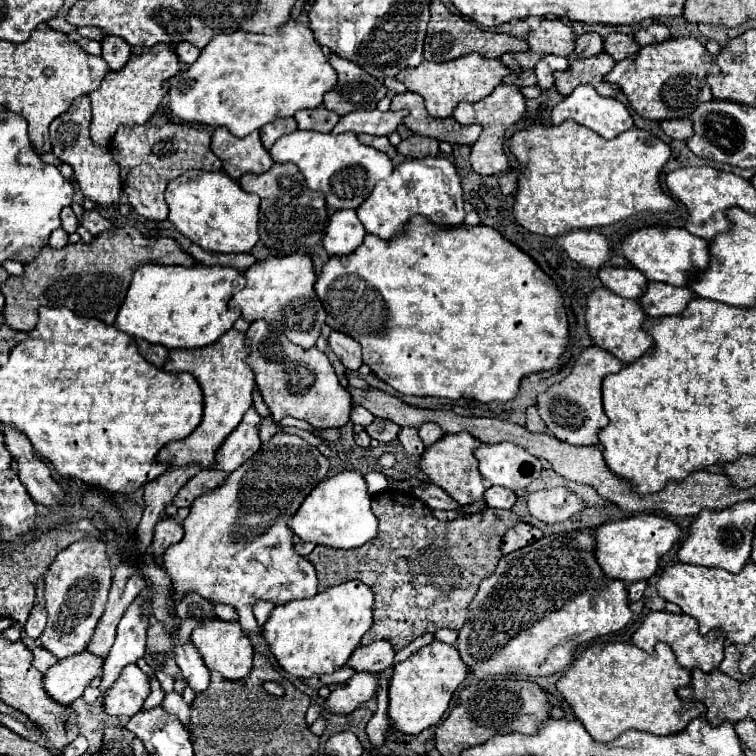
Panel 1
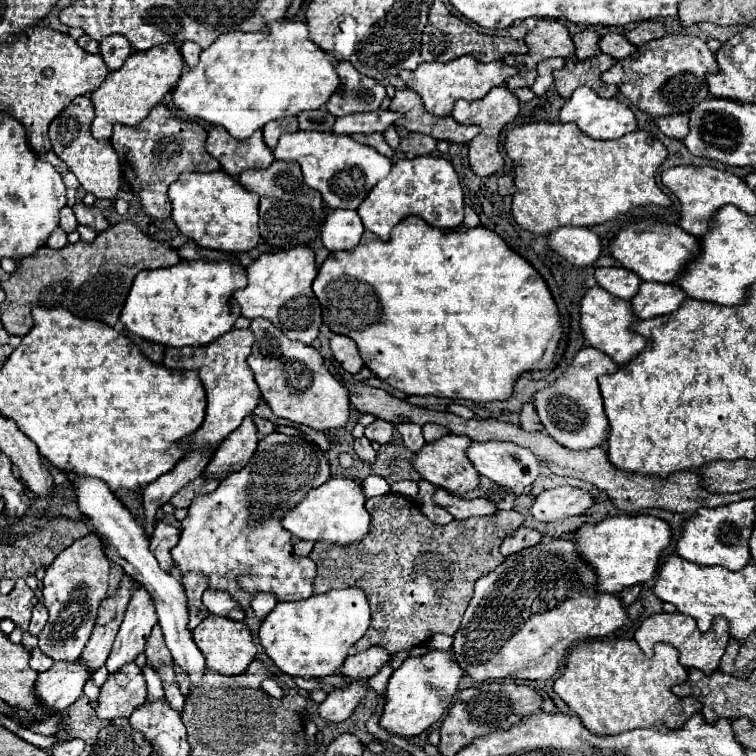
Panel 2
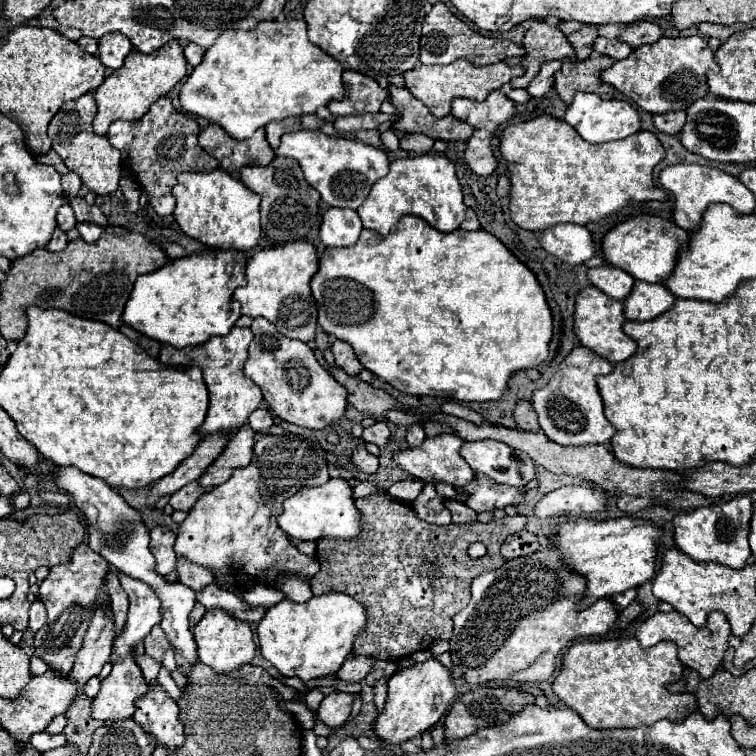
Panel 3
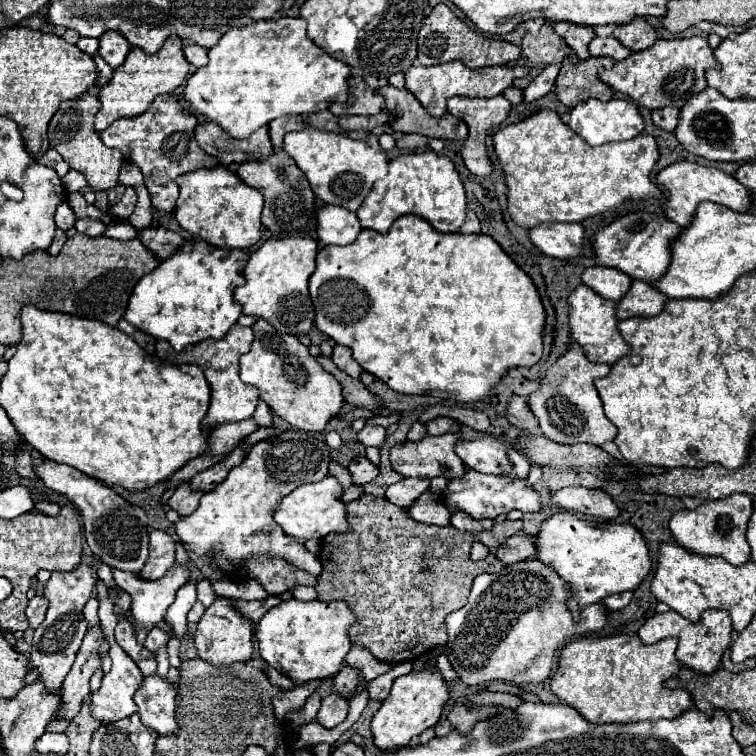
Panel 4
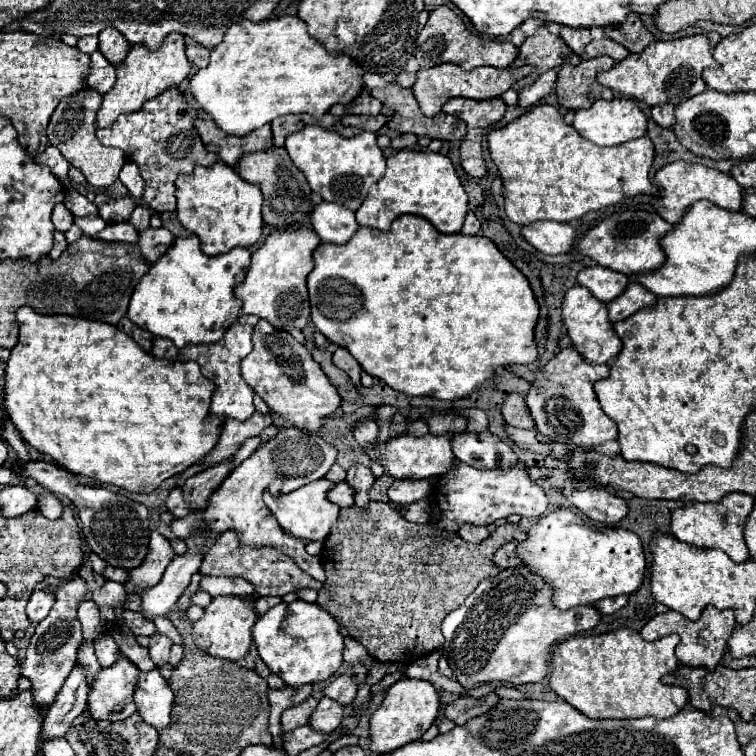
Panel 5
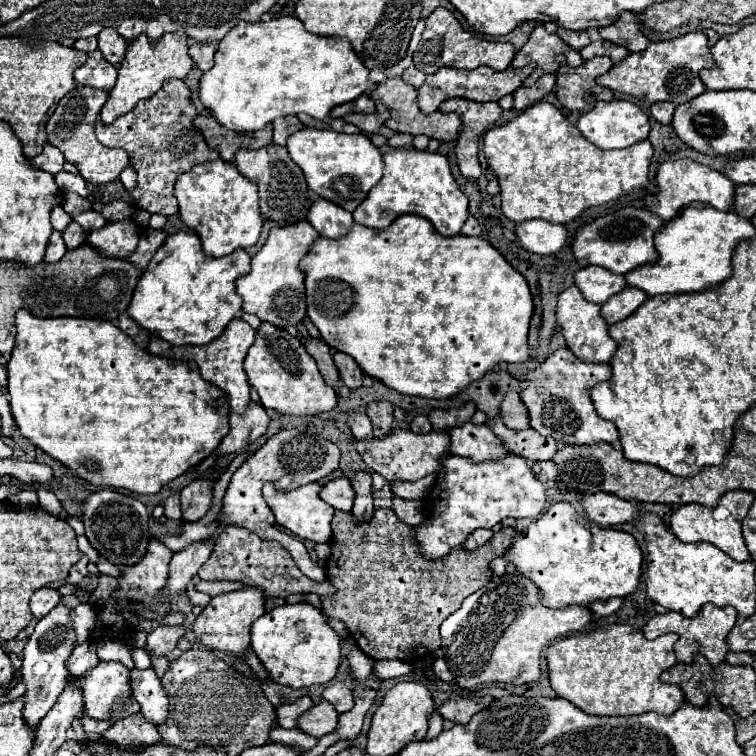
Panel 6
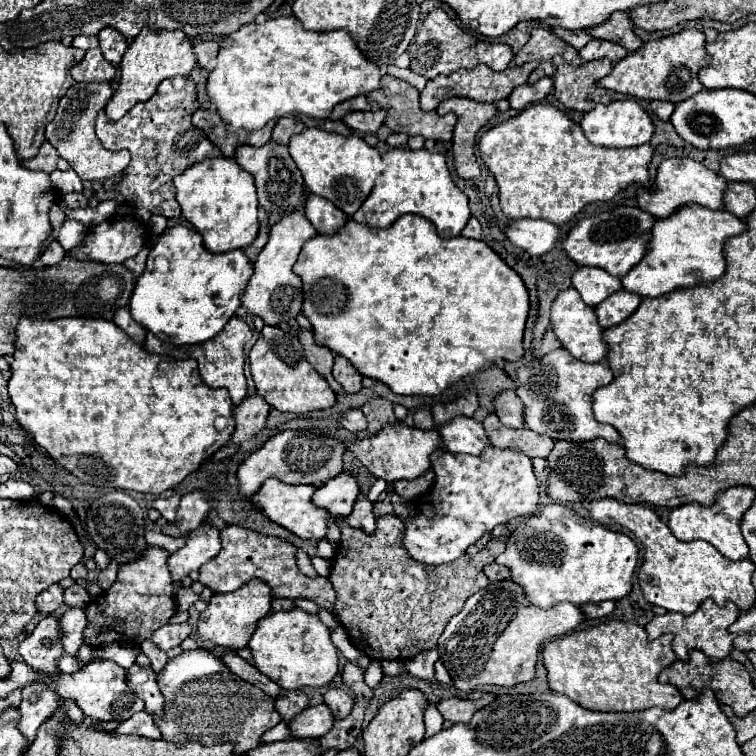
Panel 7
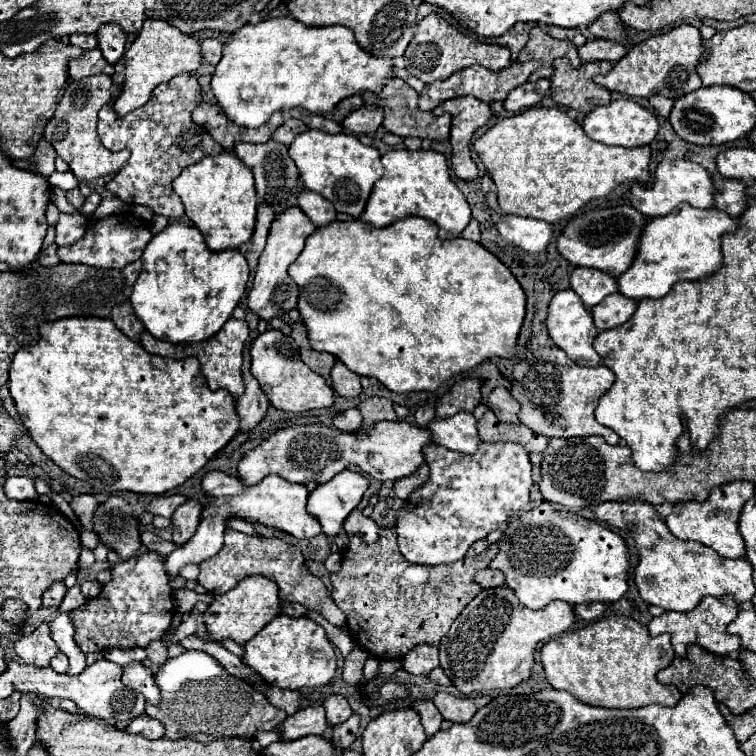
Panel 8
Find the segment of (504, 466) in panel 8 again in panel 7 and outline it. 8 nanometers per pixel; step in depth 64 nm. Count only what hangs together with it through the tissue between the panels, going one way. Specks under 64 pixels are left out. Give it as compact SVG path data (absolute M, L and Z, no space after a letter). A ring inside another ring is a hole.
M488 448L484 456L452 454L448 450L438 450L432 454L432 470L436 472L434 486L416 500L416 518L404 522L404 548L408 554L424 564L444 564L460 558L470 544L474 544L484 532L490 532L496 524L508 522L520 516L534 516L540 508L540 482L532 472L532 462L528 456L516 450Z

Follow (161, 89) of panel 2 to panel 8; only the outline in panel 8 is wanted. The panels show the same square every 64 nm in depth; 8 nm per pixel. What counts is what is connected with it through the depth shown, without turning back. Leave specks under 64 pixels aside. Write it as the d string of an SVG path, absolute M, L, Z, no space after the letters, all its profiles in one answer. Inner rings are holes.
M146 20L140 34L136 36L136 40L130 44L130 48L124 54L126 76L124 76L120 96L112 102L112 110L118 116L126 116L128 112L144 106L150 100L152 90L158 84L168 82L176 74L194 72L200 66L200 62L202 60L200 60L200 42L198 40L180 32L178 28L168 26L162 20Z

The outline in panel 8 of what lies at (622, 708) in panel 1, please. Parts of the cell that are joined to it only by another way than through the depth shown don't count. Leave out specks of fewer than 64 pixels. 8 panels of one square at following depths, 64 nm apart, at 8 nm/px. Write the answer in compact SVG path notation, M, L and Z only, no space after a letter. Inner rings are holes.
M608 616L598 622L592 622L580 630L570 630L550 642L544 644L540 652L546 680L556 690L570 692L576 700L588 704L588 706L600 706L600 708L642 708L650 704L660 706L676 706L682 694L676 686L664 686L656 680L658 670L666 668L674 660L674 650L670 644L668 634L660 634L658 638L652 638L648 634L648 628L638 624L632 618L624 616Z

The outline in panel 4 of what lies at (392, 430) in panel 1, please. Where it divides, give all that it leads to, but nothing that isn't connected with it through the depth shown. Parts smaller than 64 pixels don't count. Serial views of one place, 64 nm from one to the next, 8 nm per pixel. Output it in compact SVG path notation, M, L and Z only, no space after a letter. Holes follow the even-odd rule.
M364 426L358 432L358 440L366 446L382 446L386 438L386 428L384 426Z

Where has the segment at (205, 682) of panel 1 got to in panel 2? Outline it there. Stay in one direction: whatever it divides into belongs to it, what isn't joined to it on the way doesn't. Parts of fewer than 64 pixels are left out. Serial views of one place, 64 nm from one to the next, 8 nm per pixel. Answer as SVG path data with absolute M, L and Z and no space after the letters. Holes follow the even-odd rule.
M72 476L72 480L74 480L76 496L78 496L78 508L84 516L90 518L90 522L94 524L94 532L102 536L104 552L108 554L108 558L120 564L124 572L128 572L130 576L136 576L136 580L140 580L140 584L150 592L156 614L158 614L158 624L164 632L164 638L166 638L168 650L174 656L174 662L186 672L192 684L200 684L204 678L206 664L204 664L204 656L198 652L192 640L192 634L186 630L188 610L186 610L186 592L182 584L178 582L176 576L160 570L158 560L148 550L148 538L144 536L144 528L136 524L132 514L122 506L122 502L110 492L110 488L102 480L78 478L78 476Z

